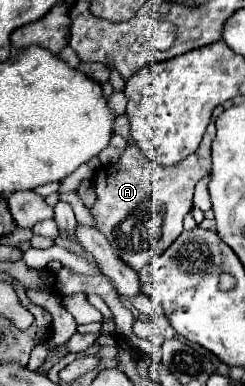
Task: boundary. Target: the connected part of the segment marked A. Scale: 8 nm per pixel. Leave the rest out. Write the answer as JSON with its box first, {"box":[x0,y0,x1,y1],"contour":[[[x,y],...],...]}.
{"box":[91,106,223,272],"contour":[[[223,106],[213,110],[213,118],[201,146],[175,166],[149,162],[139,146],[129,140],[119,162],[97,170],[93,178],[97,200],[91,214],[95,216],[97,230],[105,234],[117,256],[133,270],[139,272],[145,264],[149,264],[151,252],[167,250],[167,246],[171,246],[171,242],[183,232],[183,218],[193,206],[195,186],[211,172],[211,144],[215,140],[215,120],[221,112]]]}

